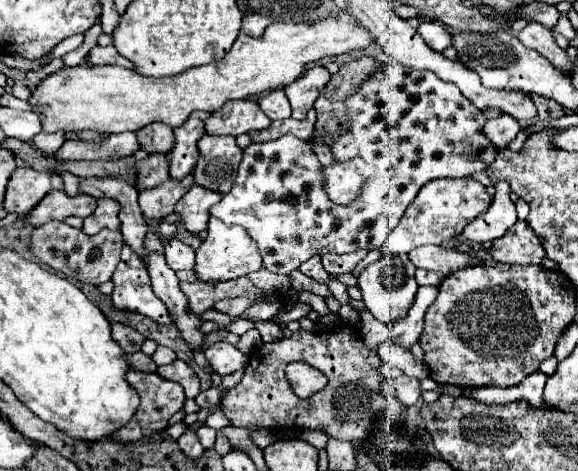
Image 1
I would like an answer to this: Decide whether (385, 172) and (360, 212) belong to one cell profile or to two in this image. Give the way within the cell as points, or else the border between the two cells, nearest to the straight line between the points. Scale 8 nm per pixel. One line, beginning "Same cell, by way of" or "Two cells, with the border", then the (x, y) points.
Same cell, by way of (364, 213)

